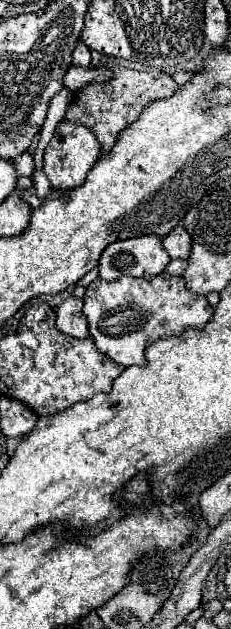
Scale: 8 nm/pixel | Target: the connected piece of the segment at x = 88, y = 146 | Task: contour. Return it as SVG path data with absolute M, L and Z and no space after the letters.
M66 121L58 123L56 133L44 151L44 173L48 181L52 183L52 191L68 193L76 189L78 185L82 185L86 175L98 161L98 157L100 157L98 141L94 139L94 133L90 129L76 125L76 123L66 123Z

